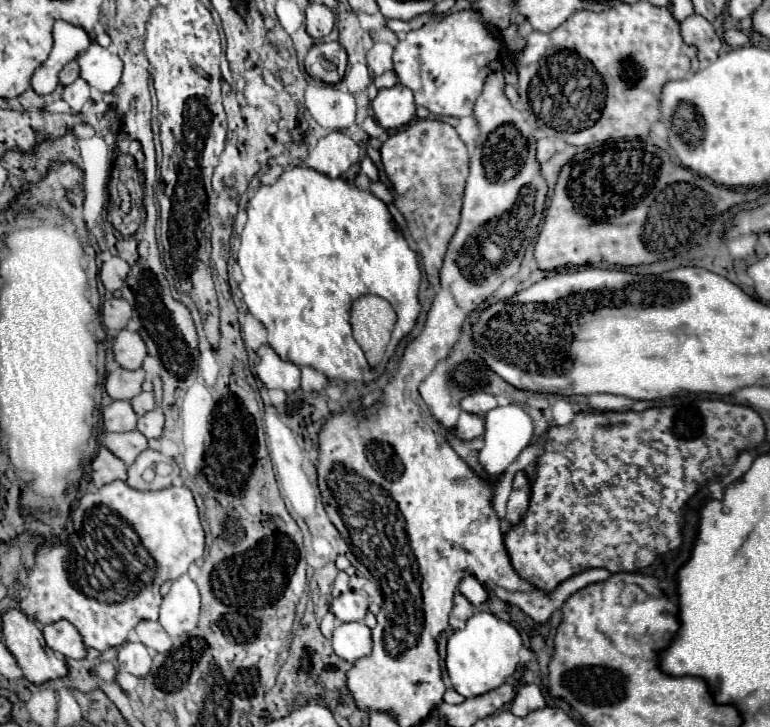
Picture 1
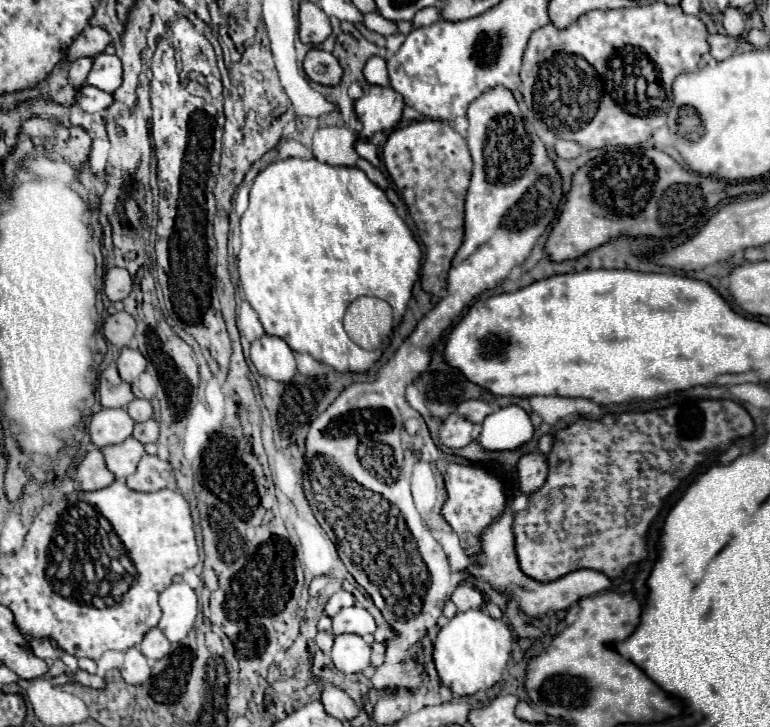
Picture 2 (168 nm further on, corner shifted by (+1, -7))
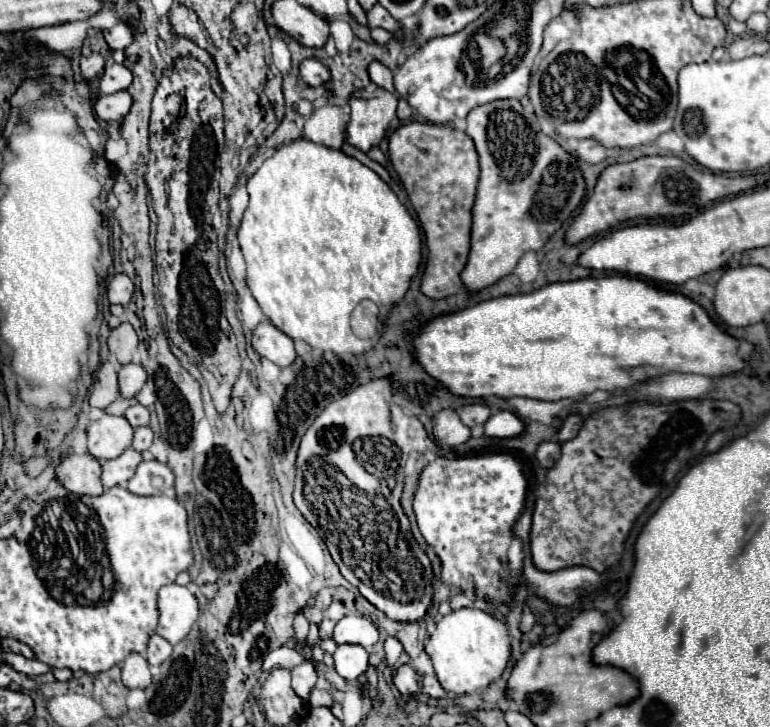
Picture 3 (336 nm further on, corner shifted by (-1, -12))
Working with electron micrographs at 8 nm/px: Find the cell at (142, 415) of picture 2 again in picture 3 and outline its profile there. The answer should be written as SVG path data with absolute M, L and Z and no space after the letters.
M140 403L128 407L128 411L124 413L124 417L128 419L128 423L130 423L132 427L148 425L148 421L150 421L150 413L148 413L148 409L146 409L144 405L140 405Z

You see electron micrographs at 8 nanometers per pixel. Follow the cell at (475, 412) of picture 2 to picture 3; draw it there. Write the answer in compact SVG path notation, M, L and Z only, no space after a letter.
M472 403L472 405L464 405L458 409L458 415L462 419L462 423L466 427L474 427L474 425L480 425L484 423L488 417L490 417L490 409L486 405L478 405L478 403Z

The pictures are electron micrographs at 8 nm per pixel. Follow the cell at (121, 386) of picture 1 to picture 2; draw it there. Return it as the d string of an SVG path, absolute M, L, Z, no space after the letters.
M108 366L100 376L100 404L104 408L124 408L136 396L128 382L124 382L116 370L116 366Z

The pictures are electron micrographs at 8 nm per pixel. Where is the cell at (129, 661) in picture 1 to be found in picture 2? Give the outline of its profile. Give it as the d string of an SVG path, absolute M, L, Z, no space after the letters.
M130 648L130 650L126 650L126 660L124 660L124 666L120 672L122 672L122 678L126 680L126 684L134 684L134 686L144 684L150 678L150 664L140 650Z

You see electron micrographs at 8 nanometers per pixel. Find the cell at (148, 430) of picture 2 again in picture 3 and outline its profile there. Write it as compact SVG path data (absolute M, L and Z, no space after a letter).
M136 427L134 429L134 439L132 439L132 447L136 451L144 451L152 445L152 431L150 427Z

